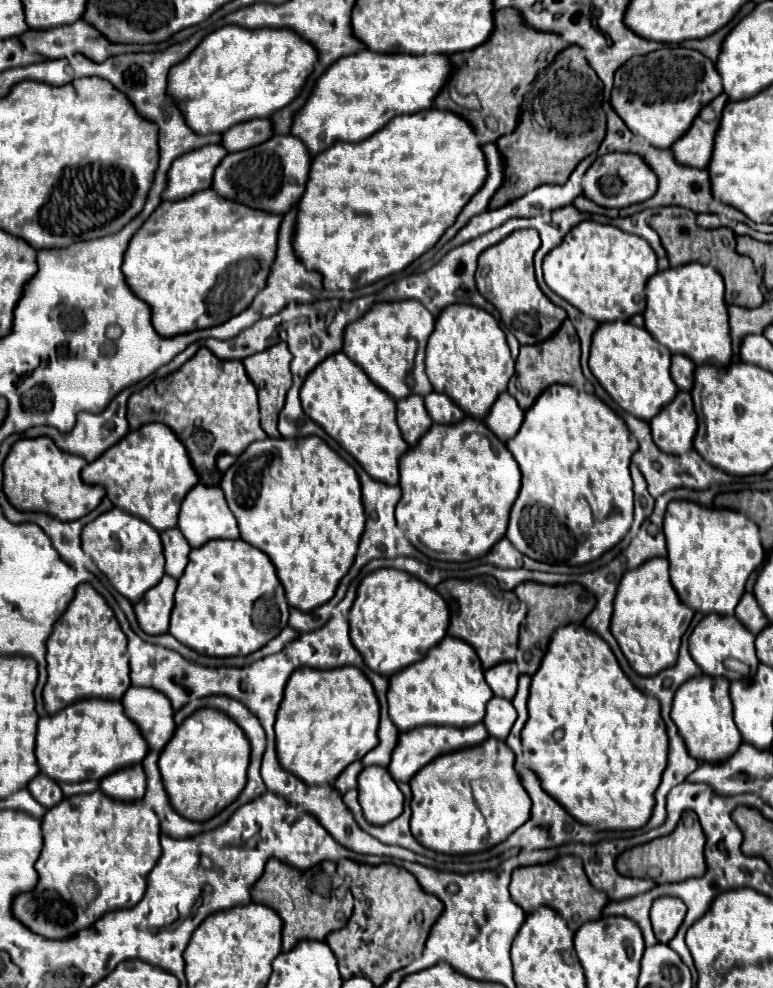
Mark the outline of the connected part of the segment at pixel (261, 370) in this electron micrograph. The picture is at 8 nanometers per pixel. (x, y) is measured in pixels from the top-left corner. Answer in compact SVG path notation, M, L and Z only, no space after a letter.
M278 343L262 353L250 355L244 359L244 367L248 377L252 379L252 383L256 383L258 389L258 397L260 397L260 415L262 415L262 429L268 433L268 437L280 437L278 433L278 413L284 407L284 399L286 393L292 385L292 373L290 373L290 361L292 361L292 353L288 351L286 343Z

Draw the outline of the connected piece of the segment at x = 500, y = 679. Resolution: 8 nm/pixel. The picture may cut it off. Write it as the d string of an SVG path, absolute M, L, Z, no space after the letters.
M514 661L500 663L492 669L486 669L486 681L490 689L494 691L496 697L504 697L504 699L512 699L516 695L518 675L520 675L518 665Z

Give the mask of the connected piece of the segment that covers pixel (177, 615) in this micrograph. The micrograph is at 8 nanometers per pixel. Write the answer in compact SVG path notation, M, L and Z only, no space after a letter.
M214 539L204 547L190 551L190 561L184 575L178 579L174 595L174 609L170 617L170 633L184 645L210 657L250 655L264 647L288 625L288 603L282 583L276 577L276 569L270 557L260 549L248 545L242 539Z

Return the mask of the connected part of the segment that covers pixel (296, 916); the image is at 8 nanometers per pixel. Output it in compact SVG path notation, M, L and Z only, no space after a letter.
M268 859L264 875L254 883L250 889L254 903L264 903L278 911L280 919L284 921L282 929L282 951L290 951L298 941L302 939L316 939L324 941L326 935L340 927L340 917L336 919L336 913L342 911L342 899L334 895L338 863L324 861L308 871L298 871L280 859Z

